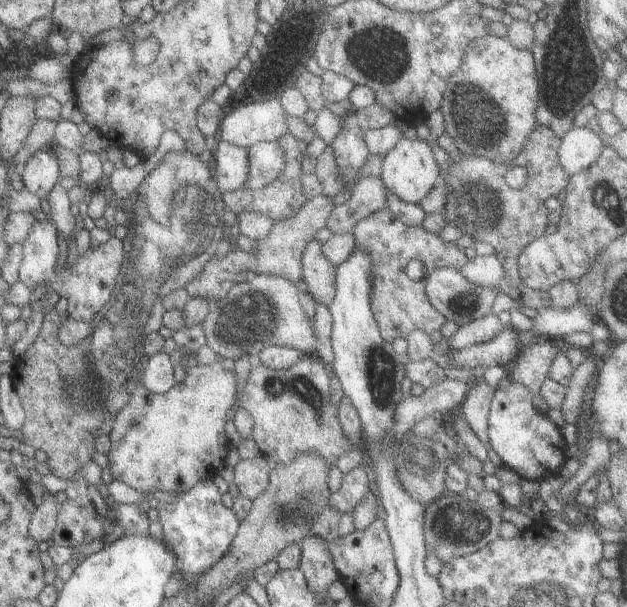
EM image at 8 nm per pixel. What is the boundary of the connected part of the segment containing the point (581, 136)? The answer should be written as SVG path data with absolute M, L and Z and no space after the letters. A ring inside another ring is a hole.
M571 127L562 137L556 150L557 162L567 176L587 168L597 160L605 146L604 137L587 127Z

